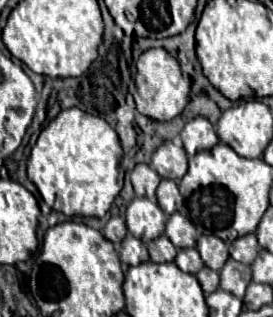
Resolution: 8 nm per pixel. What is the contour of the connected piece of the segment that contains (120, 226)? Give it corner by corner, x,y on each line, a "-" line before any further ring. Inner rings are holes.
112,216
108,220
108,224
104,226
104,236
114,244
120,244
126,234
128,234
128,228
126,228
126,222
122,216

